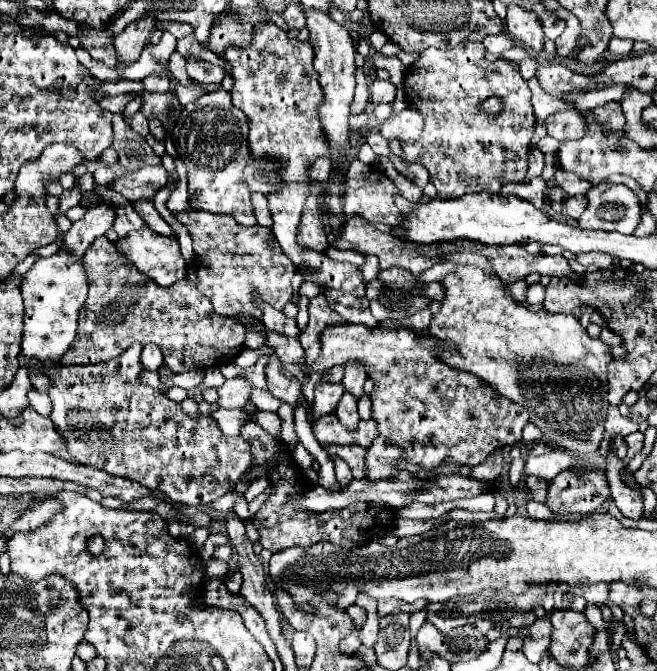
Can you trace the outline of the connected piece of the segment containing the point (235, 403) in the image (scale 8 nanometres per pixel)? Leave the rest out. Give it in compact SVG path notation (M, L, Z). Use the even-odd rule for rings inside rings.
M233 379L233 381L225 381L223 387L217 389L219 399L217 405L223 409L241 409L251 401L251 383L247 383L245 379Z

